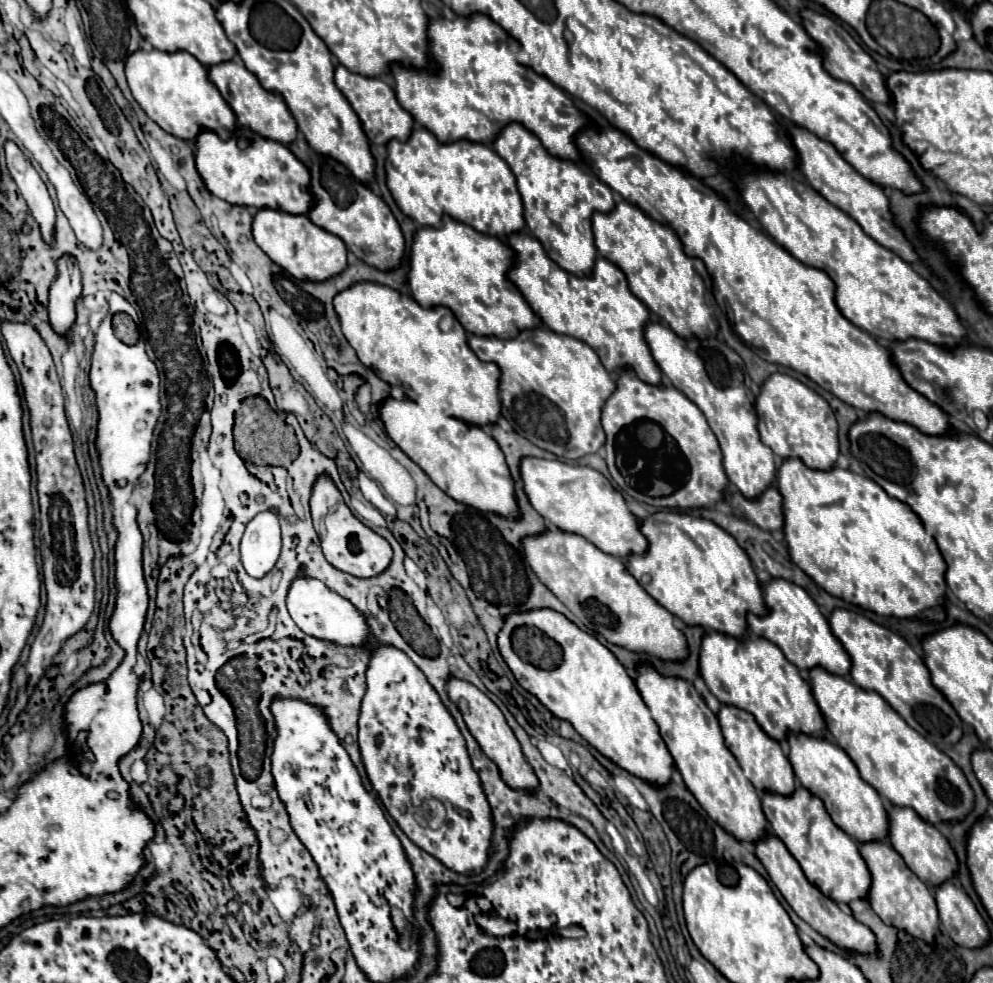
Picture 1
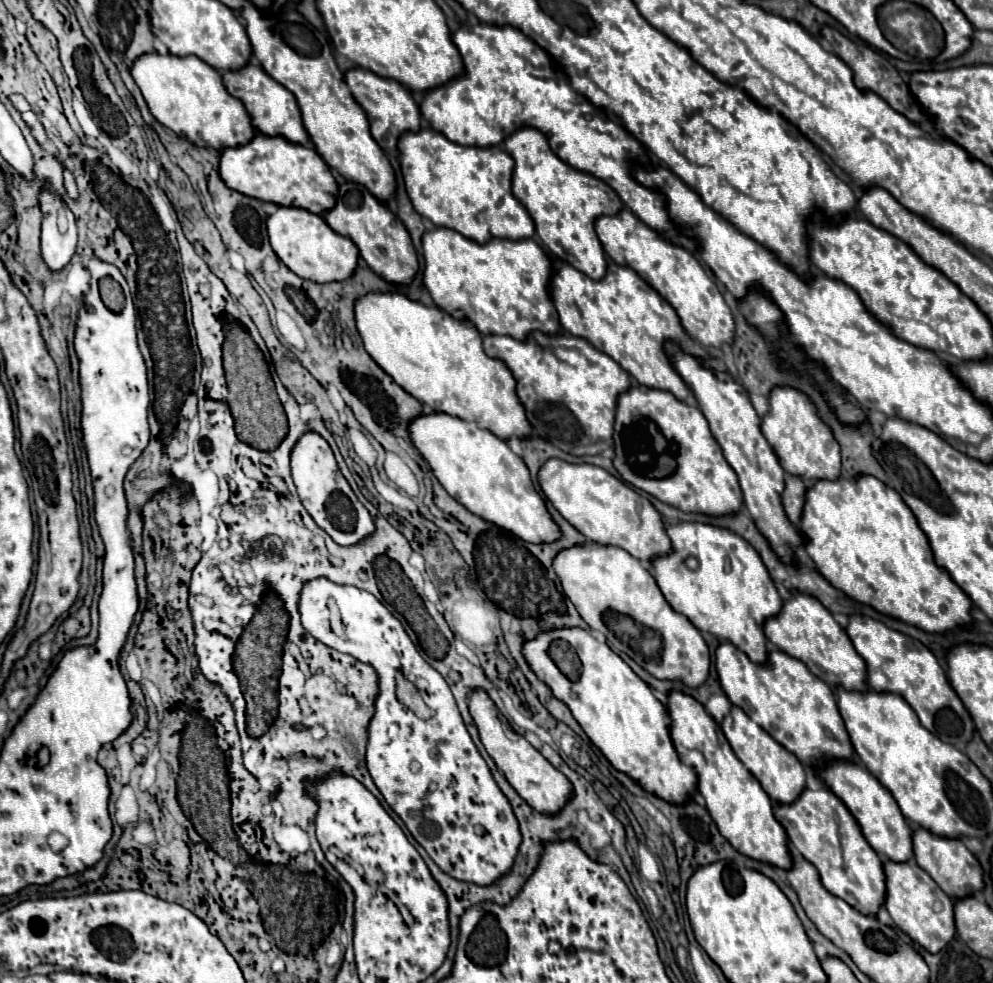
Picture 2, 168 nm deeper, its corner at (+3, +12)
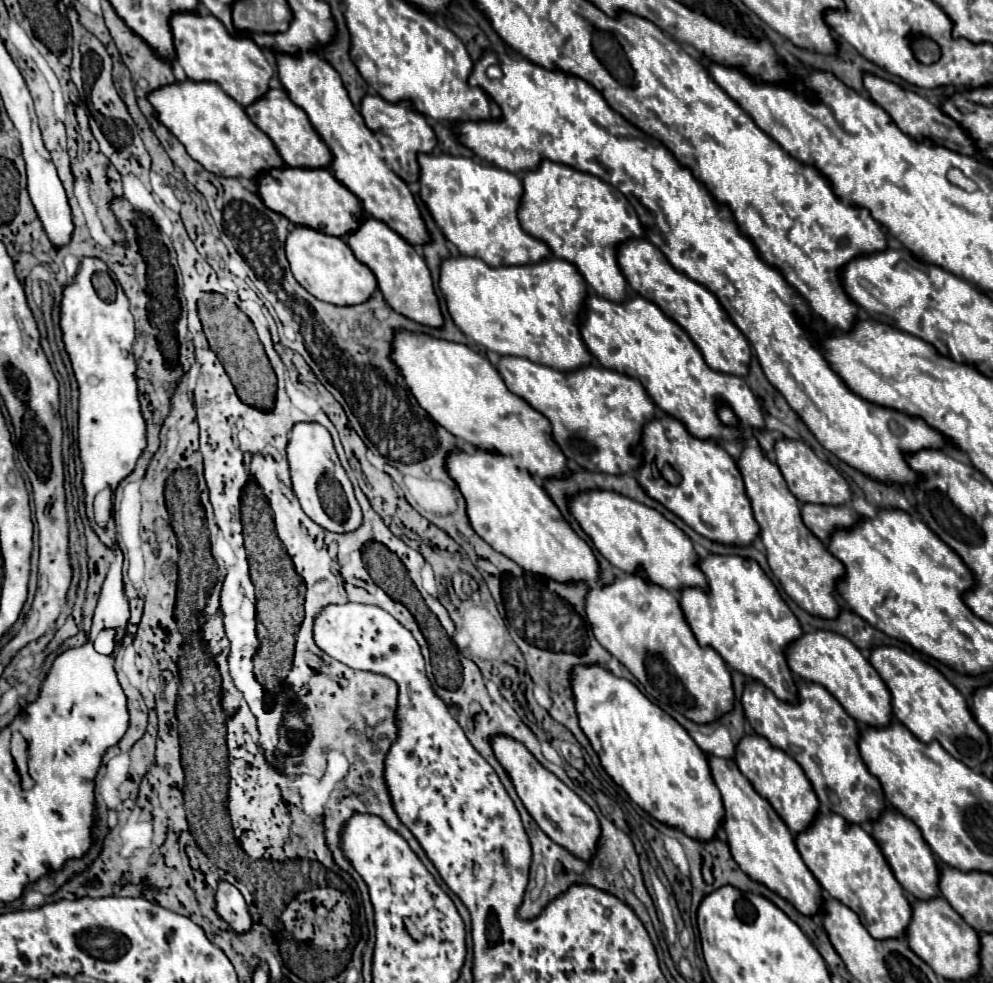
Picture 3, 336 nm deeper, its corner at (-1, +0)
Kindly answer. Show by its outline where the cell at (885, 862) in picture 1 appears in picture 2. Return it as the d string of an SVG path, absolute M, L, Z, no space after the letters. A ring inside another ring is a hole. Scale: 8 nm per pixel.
M886 860L886 904L884 908L894 918L894 922L924 950L936 954L954 940L954 902L940 890L940 886L916 864L916 860L896 864Z

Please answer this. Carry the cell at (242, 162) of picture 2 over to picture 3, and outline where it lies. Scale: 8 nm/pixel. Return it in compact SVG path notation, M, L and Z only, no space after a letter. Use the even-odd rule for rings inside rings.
M270 168L256 178L258 196L266 208L286 216L292 224L308 226L330 236L346 236L360 224L360 204L328 168Z

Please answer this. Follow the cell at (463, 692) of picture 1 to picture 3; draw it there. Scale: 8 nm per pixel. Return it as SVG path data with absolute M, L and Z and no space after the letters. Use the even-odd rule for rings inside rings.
M496 734L496 736L492 736L490 744L492 744L496 760L508 772L508 776L510 776L514 788L516 788L516 794L520 796L524 808L536 820L536 824L556 844L564 846L566 850L570 850L572 854L576 854L582 860L590 860L592 854L594 854L594 846L598 842L598 834L600 834L600 824L598 824L598 818L596 818L594 810L576 792L572 792L560 778L550 774L526 750L526 746L520 744L518 740L514 740L510 736L504 736L504 734Z

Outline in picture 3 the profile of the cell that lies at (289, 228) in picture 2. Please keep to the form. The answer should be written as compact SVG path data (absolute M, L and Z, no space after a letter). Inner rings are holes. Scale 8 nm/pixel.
M296 226L286 238L286 258L298 284L318 300L336 306L352 306L366 302L376 290L376 278L372 270L356 260L344 238L324 234L308 226Z

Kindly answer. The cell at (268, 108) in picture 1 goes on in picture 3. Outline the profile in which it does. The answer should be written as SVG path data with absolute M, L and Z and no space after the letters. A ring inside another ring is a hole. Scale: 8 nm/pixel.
M272 88L262 98L252 102L250 106L246 106L244 110L246 110L248 118L264 134L268 134L268 138L274 142L274 146L286 166L322 166L322 168L326 168L330 164L332 154L330 154L328 146L318 138L316 130L310 126L306 112L300 106L296 106L284 90Z

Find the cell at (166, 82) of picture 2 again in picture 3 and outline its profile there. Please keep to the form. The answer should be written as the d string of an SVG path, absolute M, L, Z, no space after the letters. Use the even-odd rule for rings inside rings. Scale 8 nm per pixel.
M174 82L148 94L158 120L184 144L186 152L206 170L218 176L256 178L260 170L282 166L282 158L270 138L246 116L244 106L232 100L214 82Z

